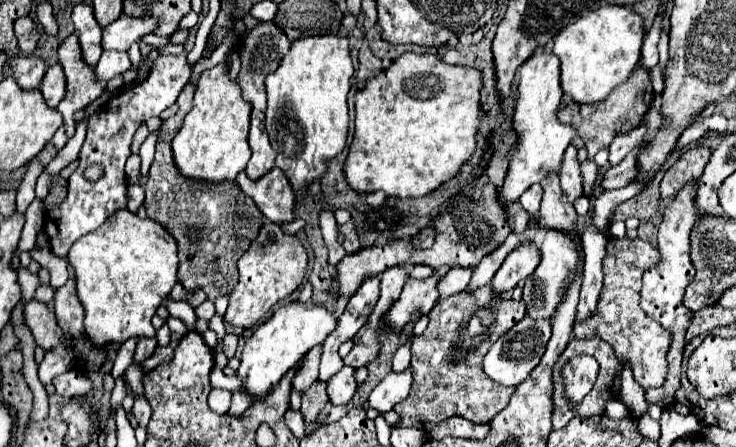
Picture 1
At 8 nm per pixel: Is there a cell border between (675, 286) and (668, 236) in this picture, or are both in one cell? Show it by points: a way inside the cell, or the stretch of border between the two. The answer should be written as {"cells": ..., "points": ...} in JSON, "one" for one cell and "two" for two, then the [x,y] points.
{"cells":"one","points":[[677,245]]}

